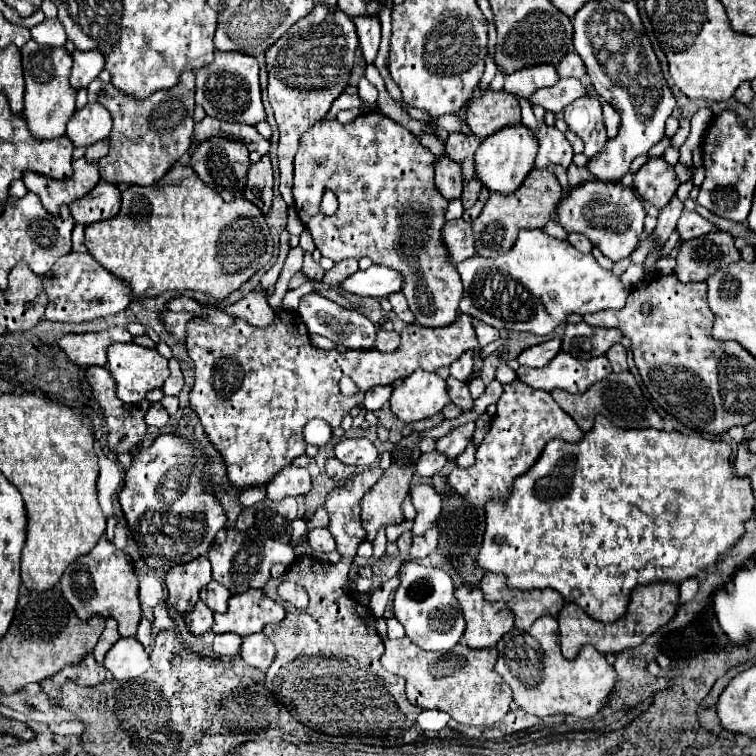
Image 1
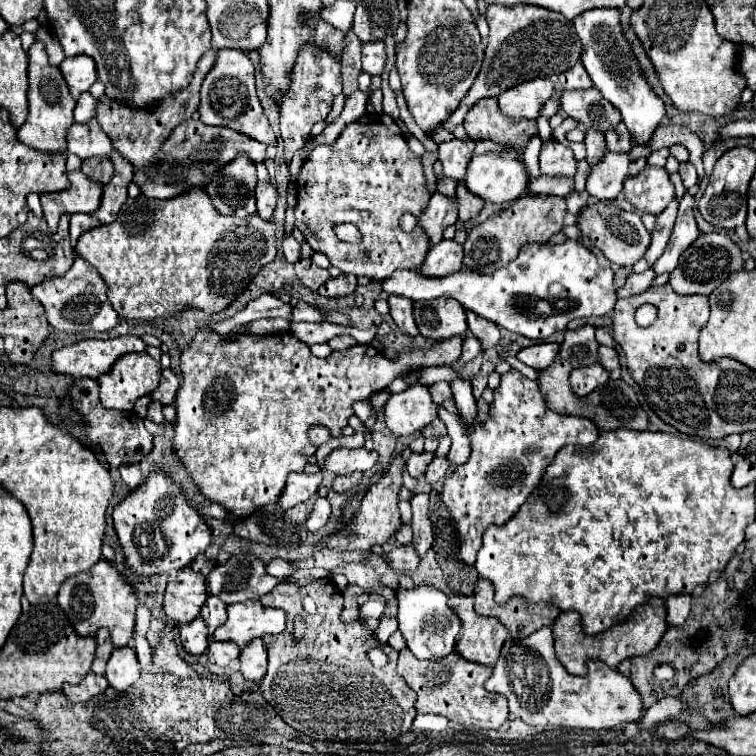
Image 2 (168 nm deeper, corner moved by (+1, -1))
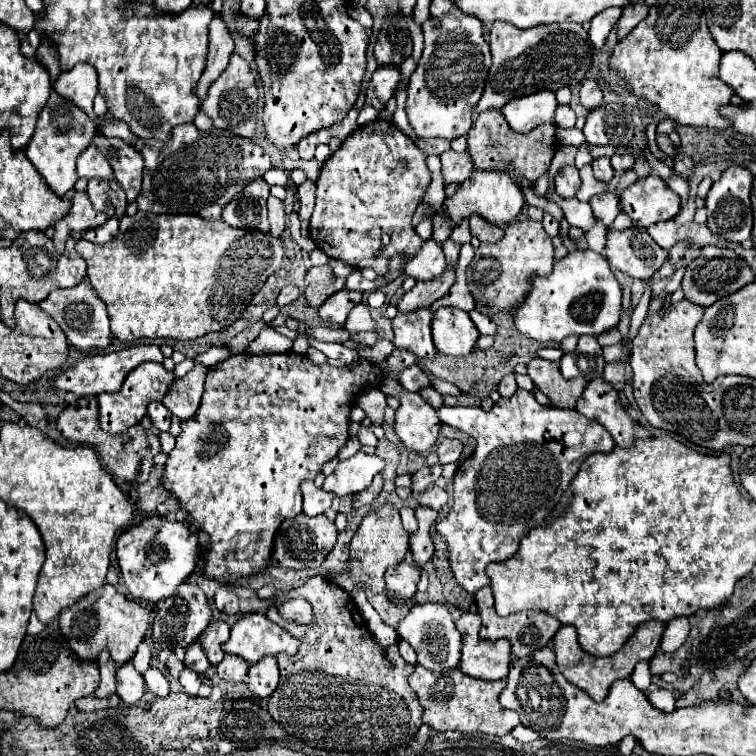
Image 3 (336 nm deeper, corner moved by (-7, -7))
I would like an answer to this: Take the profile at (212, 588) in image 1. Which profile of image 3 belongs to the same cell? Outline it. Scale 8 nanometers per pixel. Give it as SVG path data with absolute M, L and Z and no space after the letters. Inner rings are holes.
M214 620L208 624L208 628L200 636L200 644L206 650L206 656L212 664L218 664L224 656L222 644L230 638L230 626L224 620Z

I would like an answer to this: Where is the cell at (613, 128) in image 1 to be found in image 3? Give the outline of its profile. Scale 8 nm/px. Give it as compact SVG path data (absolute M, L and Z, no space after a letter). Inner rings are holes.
M614 154L612 156L612 168L616 174L622 174L624 170L632 168L632 164L634 164L634 158L630 154Z

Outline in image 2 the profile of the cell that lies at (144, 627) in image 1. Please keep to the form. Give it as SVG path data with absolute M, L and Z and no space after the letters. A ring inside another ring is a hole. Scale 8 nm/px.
M134 636L134 646L136 646L136 656L138 656L138 662L140 662L142 670L150 670L150 666L152 666L152 648L150 648L148 640L142 638L142 636Z

